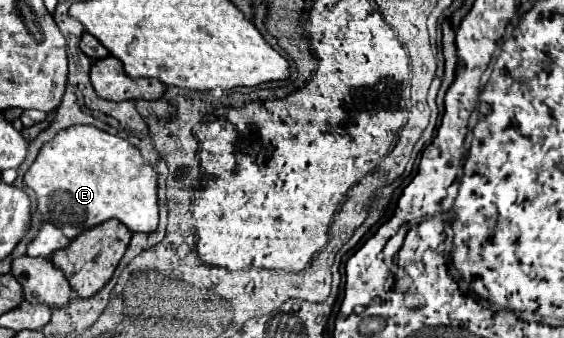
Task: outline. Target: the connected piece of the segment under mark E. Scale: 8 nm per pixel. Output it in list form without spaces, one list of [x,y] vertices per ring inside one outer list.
[[[77,125],[77,127],[67,127],[67,131],[59,131],[53,141],[47,141],[41,147],[37,159],[31,163],[23,181],[25,187],[29,187],[35,193],[37,211],[43,215],[43,219],[59,227],[63,235],[69,239],[109,219],[119,219],[123,225],[127,225],[129,231],[151,233],[157,229],[157,221],[159,221],[157,173],[153,171],[151,165],[143,161],[137,147],[97,127]]]

